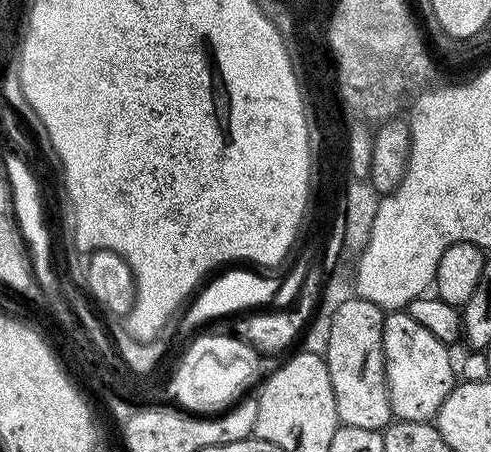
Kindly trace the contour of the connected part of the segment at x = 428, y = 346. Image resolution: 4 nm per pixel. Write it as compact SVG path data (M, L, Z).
M391 311L383 319L383 360L387 370L387 391L392 414L400 421L430 422L438 413L441 403L451 393L457 384L457 369L451 365L451 352L433 334L425 331L417 319L410 317L406 311Z

